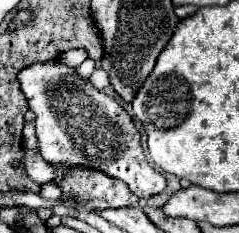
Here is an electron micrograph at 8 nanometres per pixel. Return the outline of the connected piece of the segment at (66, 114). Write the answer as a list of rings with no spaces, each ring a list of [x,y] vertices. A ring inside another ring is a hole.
[[[54,62],[46,64],[32,64],[24,68],[20,74],[20,86],[28,100],[30,110],[36,114],[36,138],[38,138],[38,150],[42,158],[50,164],[80,164],[88,168],[96,168],[102,172],[108,172],[108,176],[116,176],[124,184],[130,186],[130,190],[138,198],[150,198],[166,188],[166,180],[160,172],[156,172],[142,150],[140,144],[140,132],[136,130],[132,118],[128,112],[118,104],[112,96],[106,96],[98,92],[88,80],[76,76],[76,72],[68,66],[56,66]]]

